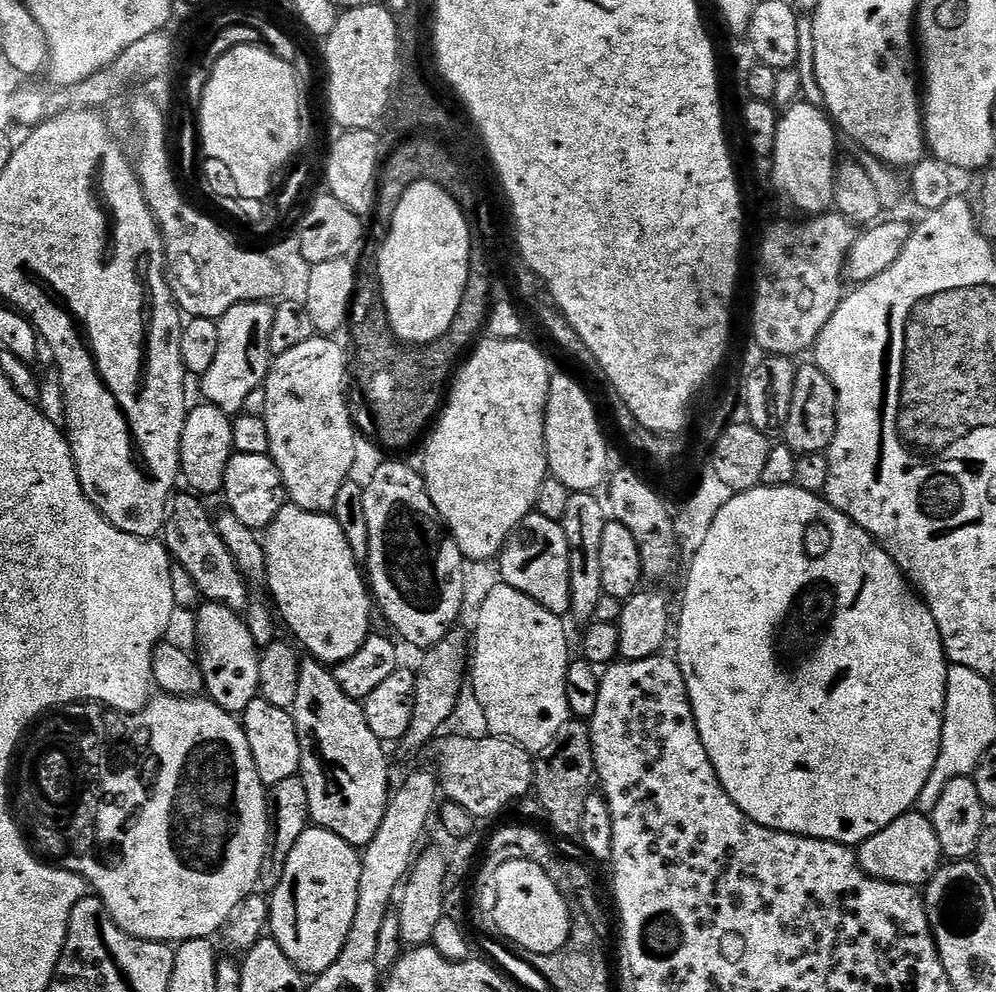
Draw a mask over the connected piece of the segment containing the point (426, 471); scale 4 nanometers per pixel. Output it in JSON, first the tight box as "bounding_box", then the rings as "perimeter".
{"bounding_box":[422,338,554,562],"perimeter":[[[484,338],[471,352],[472,357],[465,362],[460,377],[459,372],[455,377],[456,385],[455,380],[451,385],[452,397],[449,400],[447,397],[446,407],[431,429],[432,437],[424,448],[422,475],[430,502],[434,502],[461,554],[469,561],[488,562],[491,556],[493,559],[499,555],[509,534],[534,511],[538,486],[549,479],[548,454],[544,450],[544,411],[554,372],[548,369],[547,358],[528,338]]]}

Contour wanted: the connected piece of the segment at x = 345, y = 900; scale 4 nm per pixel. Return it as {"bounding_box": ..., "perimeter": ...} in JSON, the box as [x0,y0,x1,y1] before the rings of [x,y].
{"bounding_box":[270,826,361,973],"perimeter":[[[309,826],[298,838],[278,886],[270,894],[270,936],[282,946],[286,958],[300,969],[301,973],[325,972],[342,954],[350,926],[354,922],[354,910],[358,906],[358,878],[360,877],[361,853],[338,834],[325,828]]]}

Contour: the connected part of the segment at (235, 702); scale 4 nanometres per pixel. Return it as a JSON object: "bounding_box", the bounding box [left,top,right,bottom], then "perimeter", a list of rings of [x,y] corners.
{"bounding_box":[195,602,260,714],"perimeter":[[[204,602],[195,609],[196,648],[200,673],[204,679],[204,692],[222,710],[242,714],[250,702],[257,699],[258,662],[260,653],[245,624],[245,617],[233,608],[221,604]]]}

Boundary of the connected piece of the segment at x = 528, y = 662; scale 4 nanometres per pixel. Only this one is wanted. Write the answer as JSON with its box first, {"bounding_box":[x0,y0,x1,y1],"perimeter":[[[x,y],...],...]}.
{"bounding_box":[468,582,572,756],"perimeter":[[[496,582],[490,592],[488,592],[486,599],[479,608],[476,618],[478,623],[476,627],[472,629],[472,636],[474,636],[474,638],[472,637],[472,655],[470,658],[468,683],[474,688],[476,699],[485,713],[486,721],[488,723],[488,733],[489,735],[496,736],[502,740],[513,741],[519,745],[520,748],[526,749],[529,754],[537,756],[542,750],[546,750],[546,747],[550,746],[550,743],[554,740],[554,736],[558,734],[558,730],[572,718],[569,710],[569,698],[566,696],[566,670],[569,669],[572,653],[570,653],[568,636],[563,624],[565,621],[563,620],[563,617],[554,614],[550,610],[546,610],[546,608],[542,606],[541,603],[538,603],[536,599],[530,598],[529,595],[526,595],[503,582]]]}

